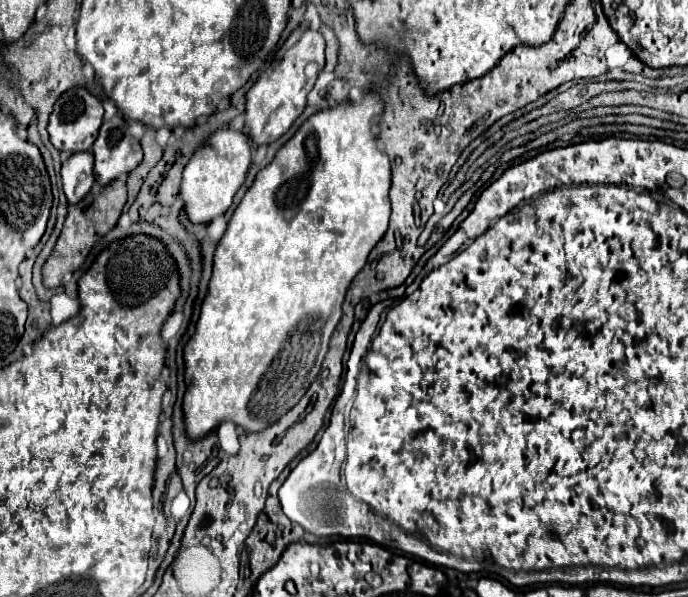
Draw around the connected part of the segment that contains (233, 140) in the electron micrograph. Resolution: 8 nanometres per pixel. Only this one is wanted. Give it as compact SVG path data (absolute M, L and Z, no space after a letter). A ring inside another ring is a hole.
M228 126L214 132L208 142L198 148L198 152L186 164L180 184L180 198L184 200L184 210L192 224L210 224L216 216L222 216L232 206L234 194L246 180L250 158L250 138L244 132L236 132Z

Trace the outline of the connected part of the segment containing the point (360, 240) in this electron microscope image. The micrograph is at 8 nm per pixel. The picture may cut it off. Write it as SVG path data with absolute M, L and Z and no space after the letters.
M368 92L362 96L360 102L352 104L338 104L334 108L326 108L310 116L298 132L276 152L276 158L258 172L254 184L244 194L242 202L234 210L232 218L228 220L228 228L224 236L220 238L216 252L214 252L214 266L212 266L212 278L208 284L208 294L200 308L200 318L196 322L196 332L184 346L184 380L186 380L186 394L182 400L182 412L184 412L184 424L186 434L190 440L200 440L208 436L212 430L216 430L222 422L234 422L244 432L262 432L276 420L280 420L290 408L298 404L298 400L306 394L314 378L320 374L322 360L328 350L328 340L340 322L342 316L342 302L346 296L346 290L354 276L364 268L370 250L376 246L376 242L386 234L388 230L388 218L390 218L390 160L388 156L378 150L376 136L372 134L372 120L382 112L382 100L376 92Z

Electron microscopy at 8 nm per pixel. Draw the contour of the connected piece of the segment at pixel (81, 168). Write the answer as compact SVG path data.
M78 152L70 156L62 164L60 176L68 204L78 204L94 184L94 156L90 156L90 152Z

